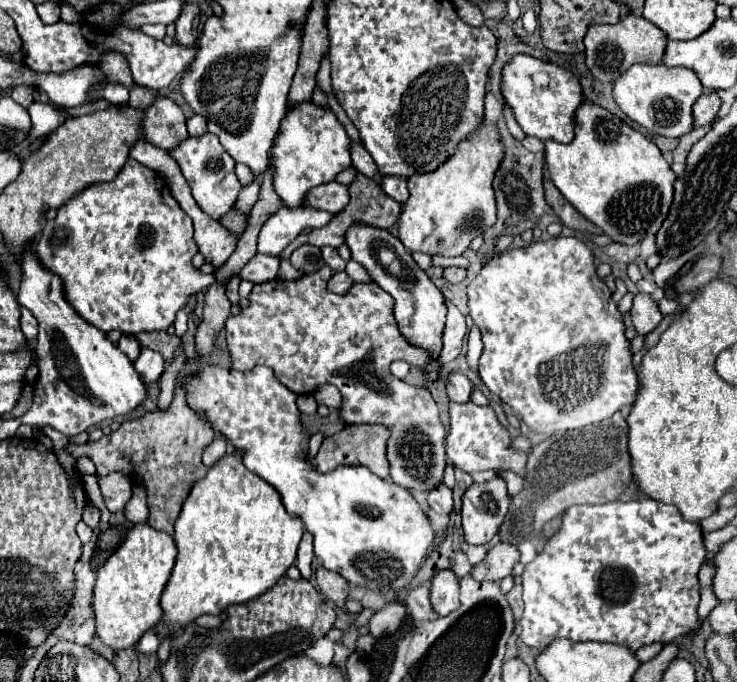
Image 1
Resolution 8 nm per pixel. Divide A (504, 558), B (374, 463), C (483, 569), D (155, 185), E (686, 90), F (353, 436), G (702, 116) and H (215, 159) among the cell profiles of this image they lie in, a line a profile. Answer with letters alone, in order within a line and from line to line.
A C
B F
D
E
G
H

